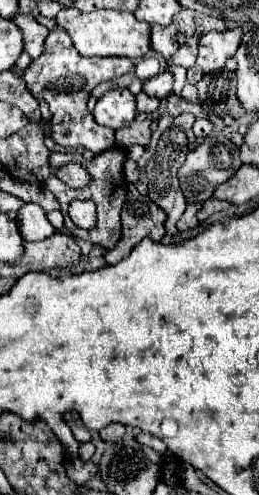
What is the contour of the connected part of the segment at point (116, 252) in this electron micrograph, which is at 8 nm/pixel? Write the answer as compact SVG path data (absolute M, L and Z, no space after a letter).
M128 185L126 203L122 207L122 237L110 251L106 251L106 263L114 265L124 259L144 237L160 241L164 237L164 219L166 215L158 209L158 205L138 193L134 185Z

